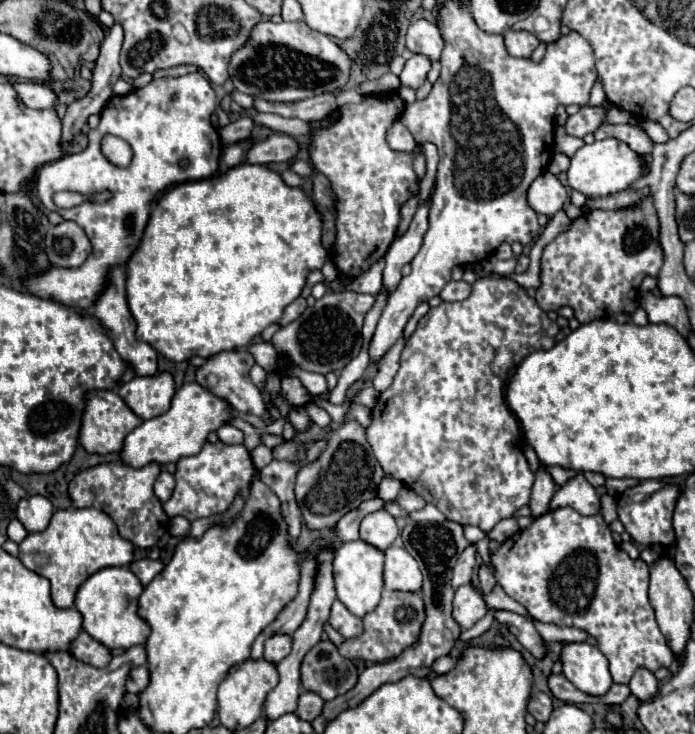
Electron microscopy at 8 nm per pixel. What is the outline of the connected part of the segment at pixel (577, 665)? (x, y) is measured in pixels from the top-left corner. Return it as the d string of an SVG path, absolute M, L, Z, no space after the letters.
M586 642L566 644L562 650L564 676L582 692L590 696L604 696L612 686L608 658Z

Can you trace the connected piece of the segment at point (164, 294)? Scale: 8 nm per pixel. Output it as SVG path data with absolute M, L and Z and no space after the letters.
M240 164L230 168L228 172L220 176L212 176L198 182L184 182L174 188L170 188L154 206L150 214L150 222L146 226L144 238L140 242L140 248L130 258L126 266L126 290L128 290L128 306L132 310L132 316L138 324L136 338L142 342L148 342L156 352L166 356L168 360L182 362L192 356L208 358L212 354L224 352L224 350L236 350L252 342L254 336L262 334L264 328L278 322L282 318L282 312L288 304L292 304L302 288L306 286L306 278L312 270L320 270L324 262L330 258L330 252L322 246L322 216L316 210L314 202L302 188L288 186L282 176L276 170L270 170L268 166L258 164Z

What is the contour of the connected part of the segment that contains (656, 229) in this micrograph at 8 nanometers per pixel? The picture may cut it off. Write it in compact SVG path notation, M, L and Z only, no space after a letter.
M644 196L636 208L618 208L612 212L588 210L570 228L546 244L542 252L542 286L536 290L536 302L544 312L570 306L576 318L586 324L596 318L612 318L618 312L632 312L638 306L638 288L646 276L658 276L664 264L664 252L660 248L660 222L652 204L652 196Z

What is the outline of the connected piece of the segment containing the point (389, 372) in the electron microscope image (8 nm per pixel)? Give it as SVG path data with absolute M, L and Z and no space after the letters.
M400 338L400 340L376 362L378 372L376 372L376 376L372 378L372 386L374 386L376 392L384 392L384 390L392 384L392 380L394 380L398 368L400 368L400 352L402 352L402 348L404 348L404 338Z

